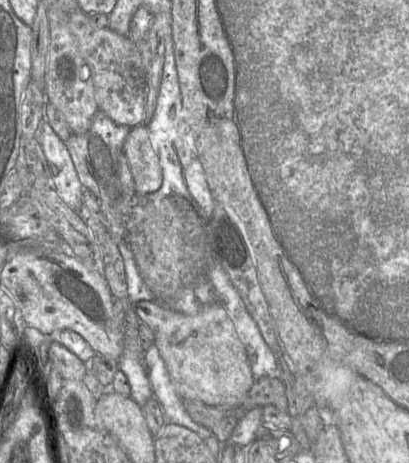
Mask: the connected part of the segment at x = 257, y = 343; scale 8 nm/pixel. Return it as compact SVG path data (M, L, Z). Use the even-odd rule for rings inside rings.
M172 34L165 41L163 69L155 112L146 126L149 139L158 153L163 173L162 185L157 191L149 194L136 192L127 195L122 191L119 180L119 156L123 152L124 142L132 127L115 123L99 110L86 132L71 134L69 139L63 142L48 121L43 119L35 137L42 146L50 169L52 188L70 208L78 212L82 207L84 188L96 195L100 202L100 212L111 227L113 239L122 255L128 297L134 305L142 300L155 301L163 307L191 315L198 313L203 307L220 304L232 320L235 331L245 347L254 380L261 377L280 378L278 362L276 363L272 350L246 310L241 296L218 261L210 243L208 222L214 210L214 198L197 155L193 133L184 118Z

